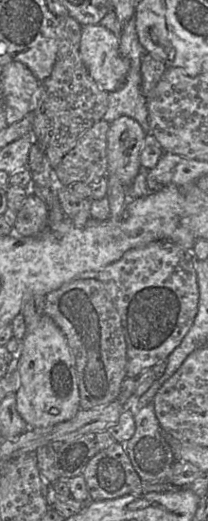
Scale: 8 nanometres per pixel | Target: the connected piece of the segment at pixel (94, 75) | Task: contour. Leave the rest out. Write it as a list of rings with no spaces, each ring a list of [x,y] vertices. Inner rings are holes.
[[[100,24],[82,26],[79,47],[80,57],[87,68],[89,75],[96,82],[98,87],[109,93],[116,91],[123,86],[130,69],[128,59],[123,57],[119,52],[119,43],[119,36]]]

